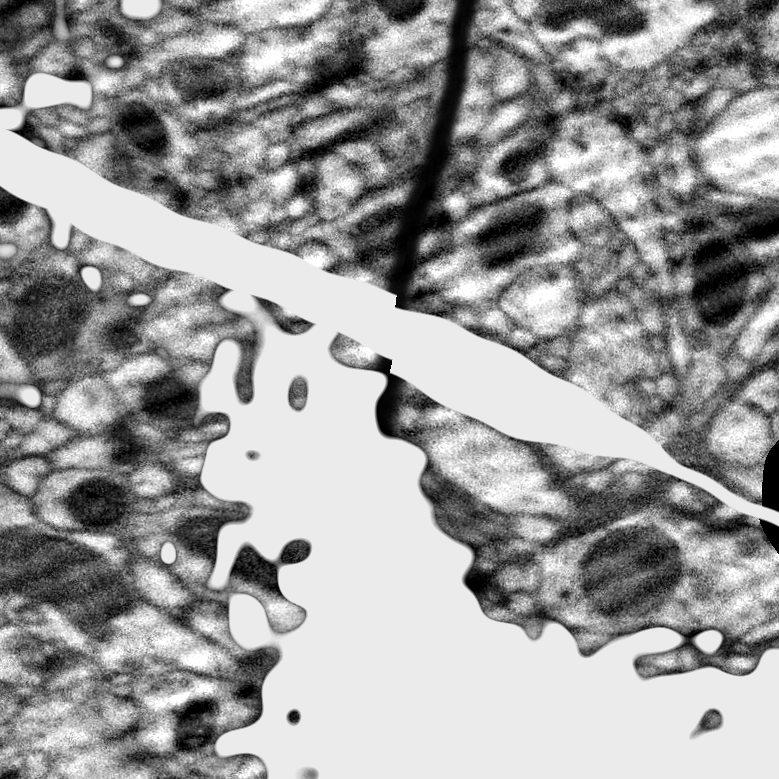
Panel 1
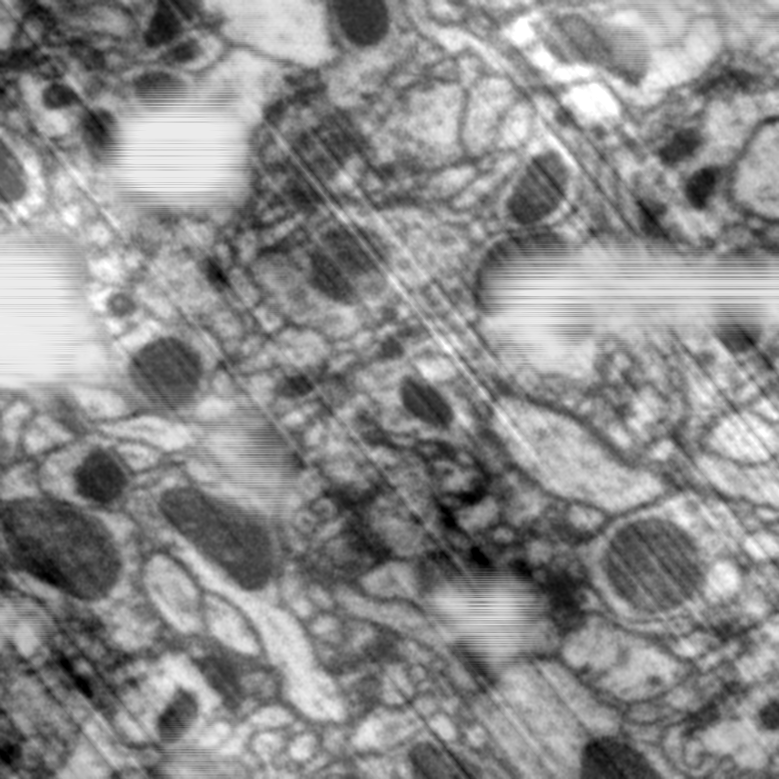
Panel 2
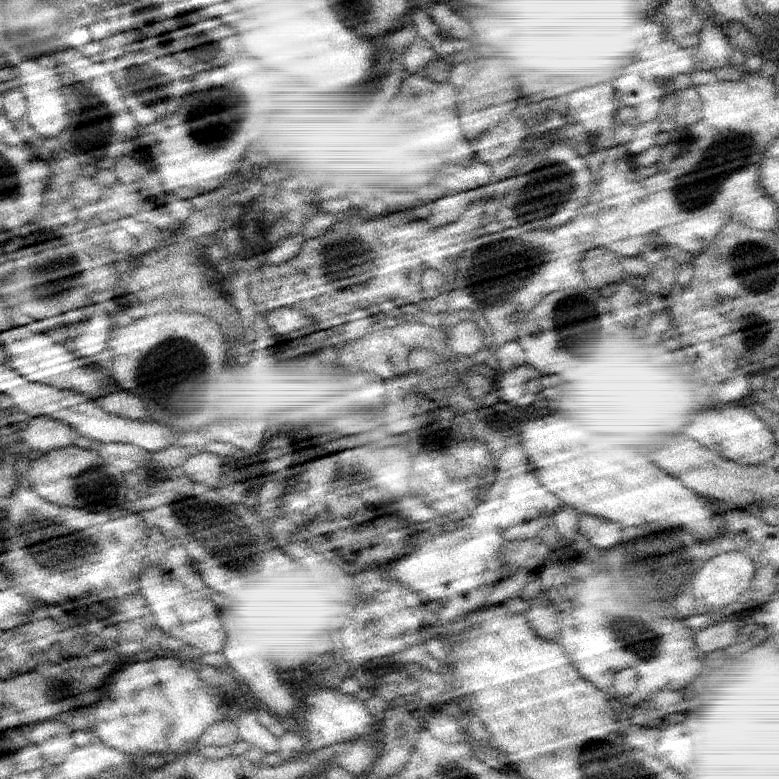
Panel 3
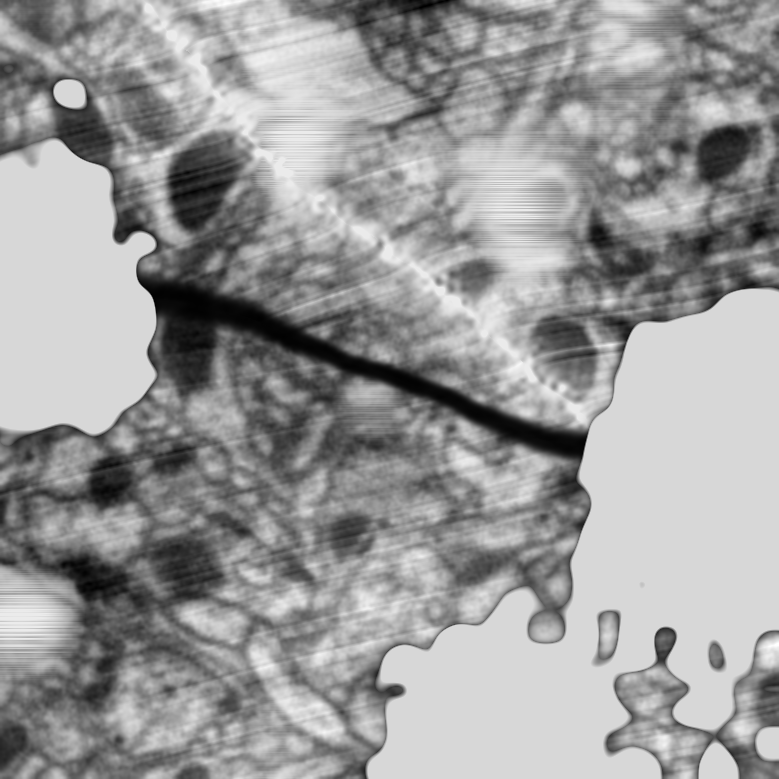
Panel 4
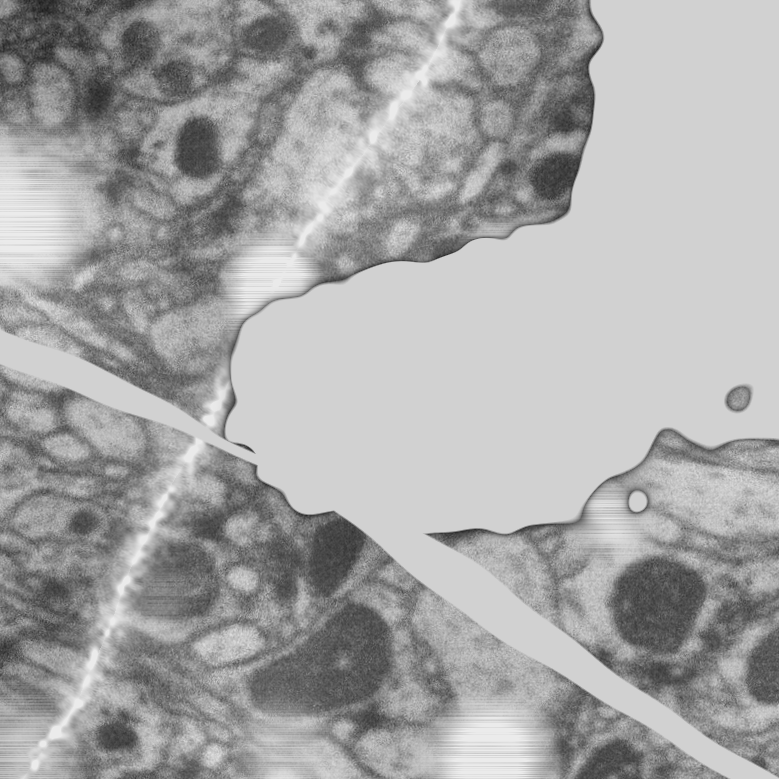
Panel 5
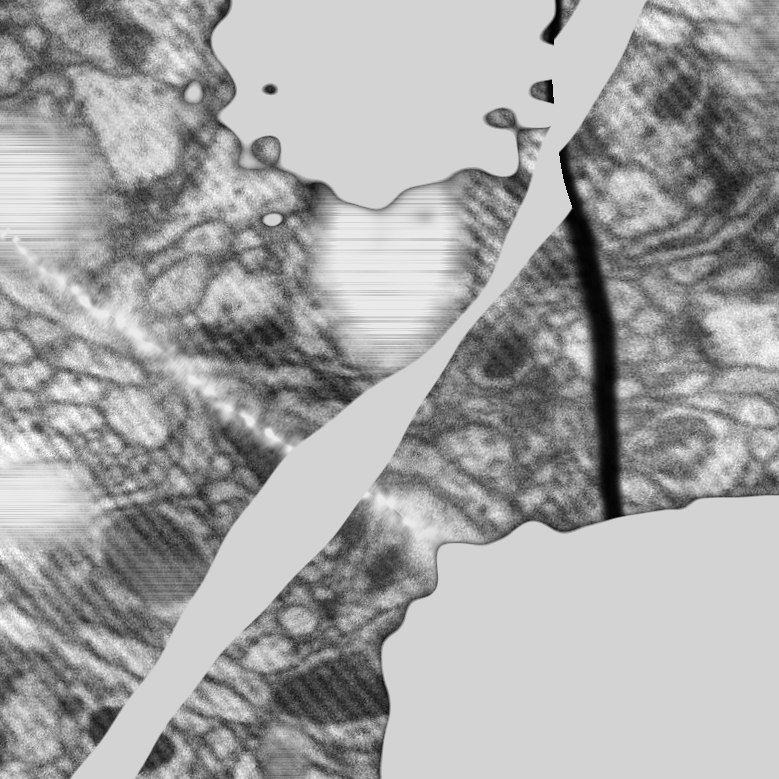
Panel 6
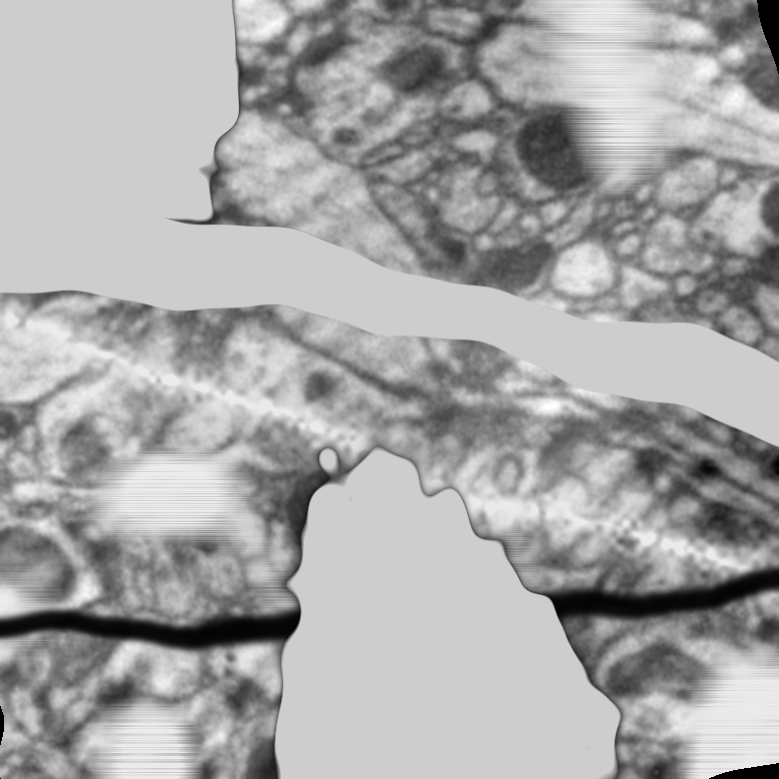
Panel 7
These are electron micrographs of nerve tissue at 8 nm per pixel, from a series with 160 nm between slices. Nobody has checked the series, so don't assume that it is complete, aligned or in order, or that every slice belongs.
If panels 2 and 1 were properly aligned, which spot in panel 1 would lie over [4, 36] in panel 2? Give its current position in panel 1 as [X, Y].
[20, 16]

